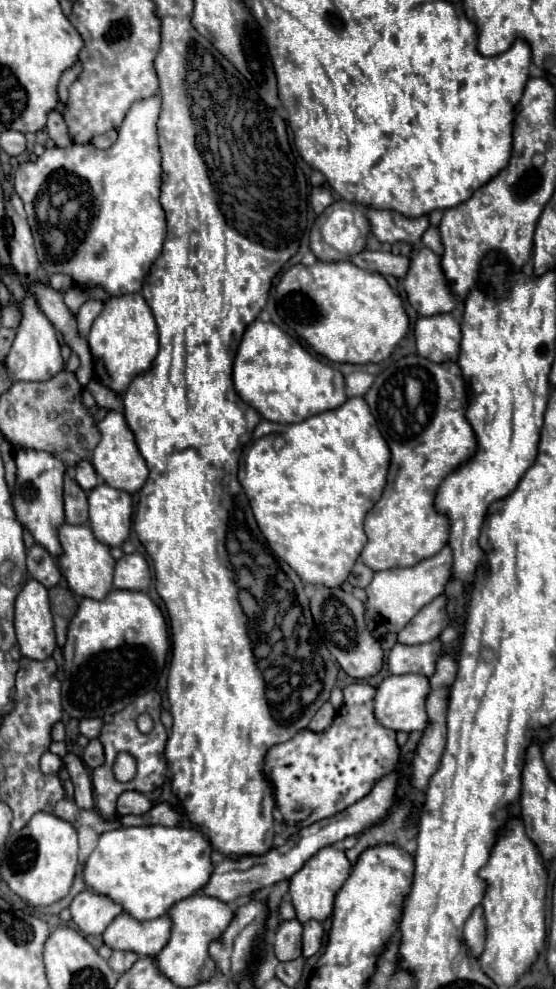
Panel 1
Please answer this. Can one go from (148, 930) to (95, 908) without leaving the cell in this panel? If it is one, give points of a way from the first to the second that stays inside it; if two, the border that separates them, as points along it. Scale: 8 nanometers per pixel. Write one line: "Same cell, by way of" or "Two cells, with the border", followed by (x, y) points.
Two cells, with the border (100, 938), (103, 931), (107, 929), (117, 915), (120, 915), (121, 911)

